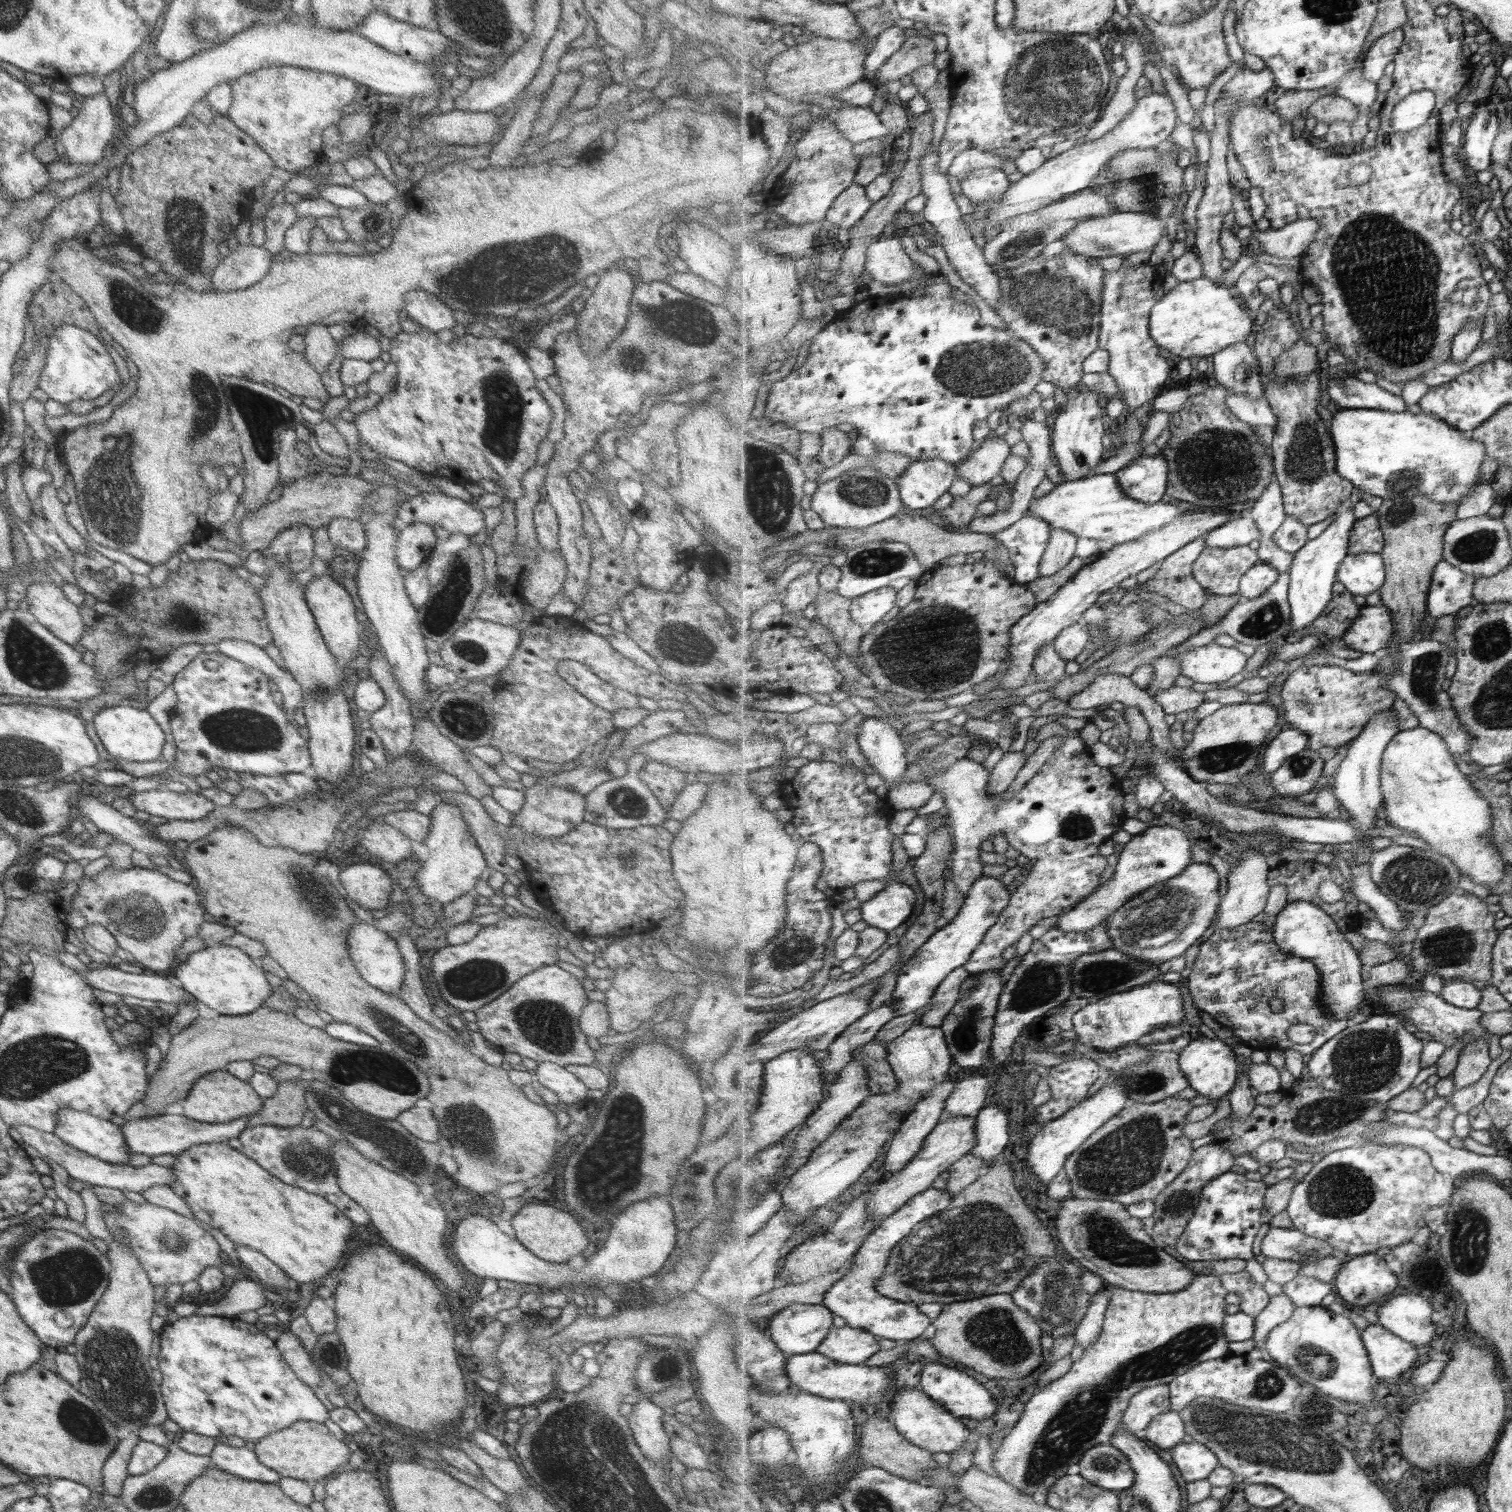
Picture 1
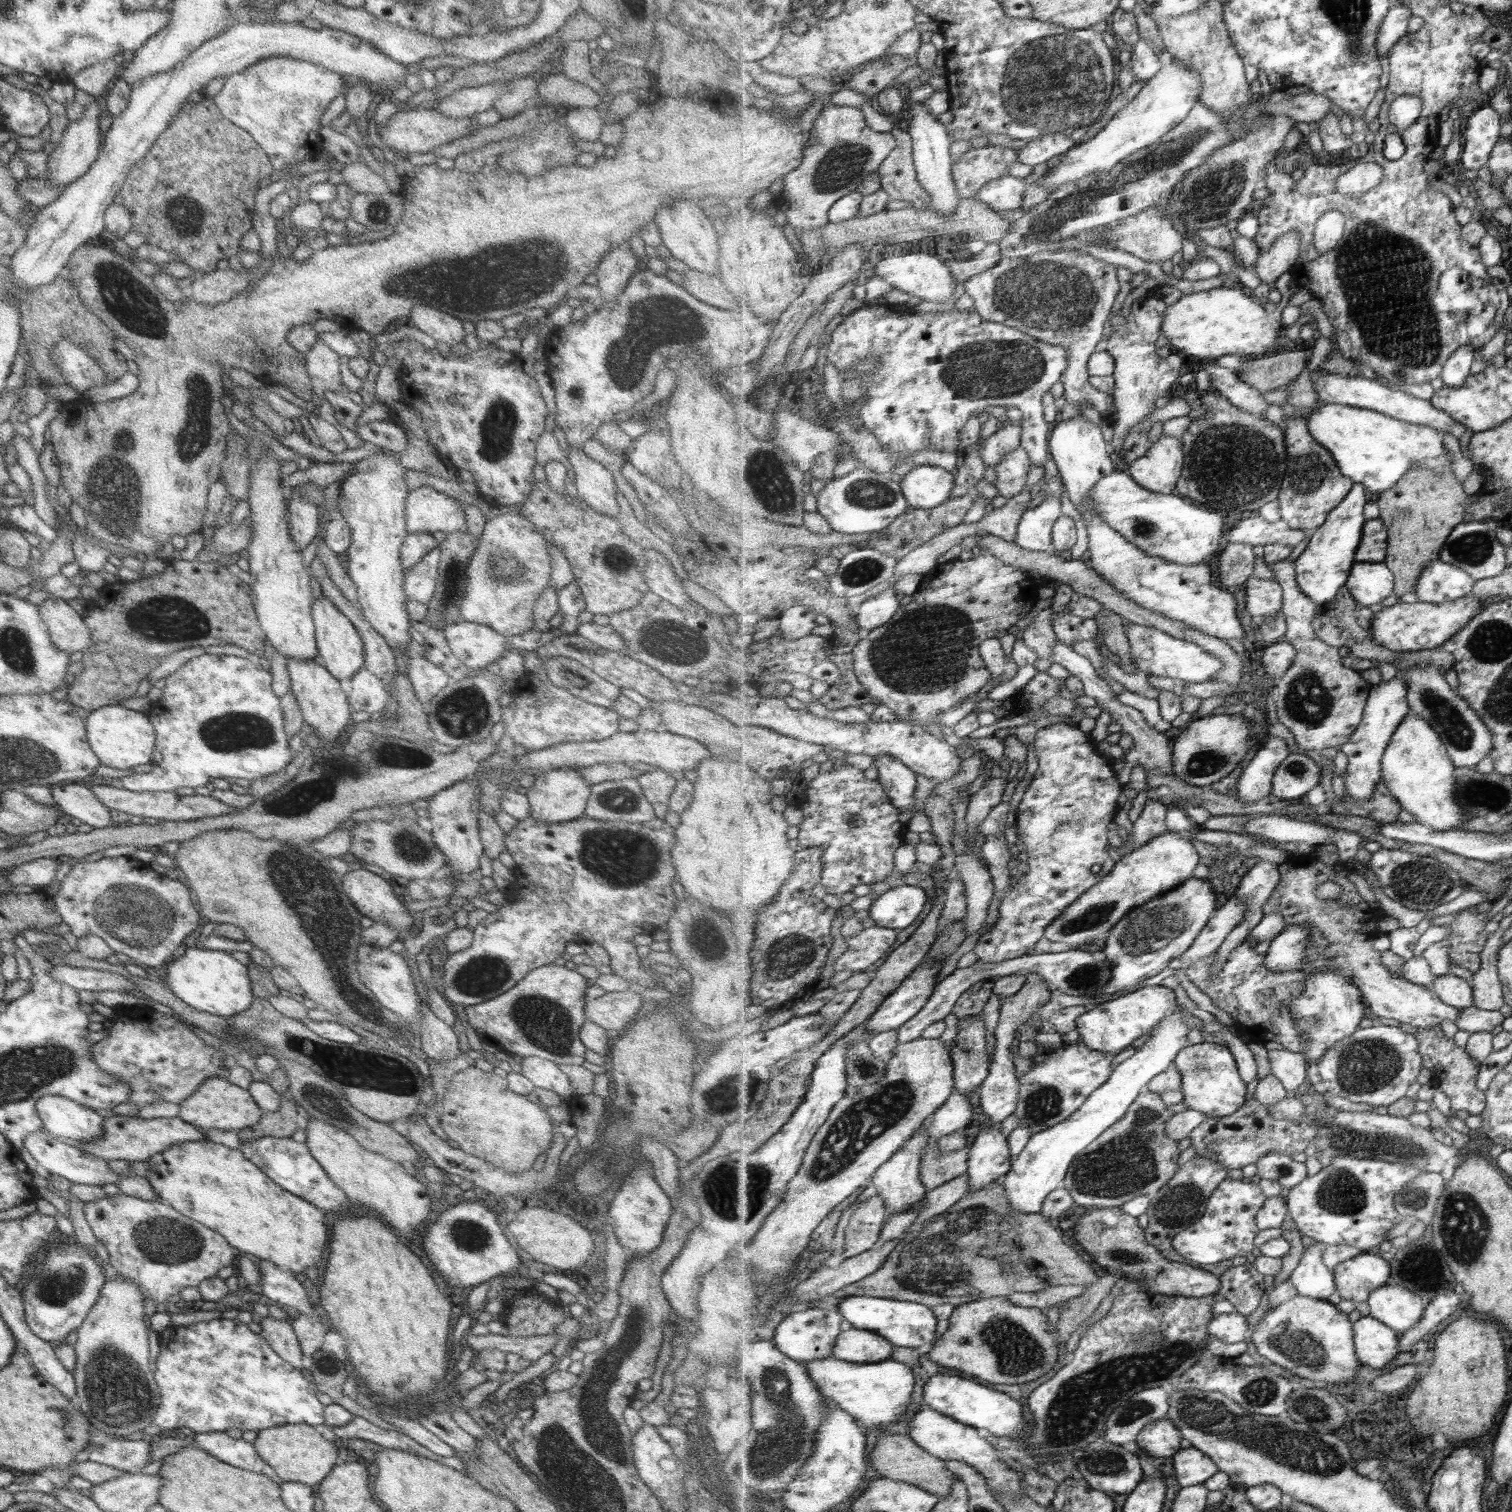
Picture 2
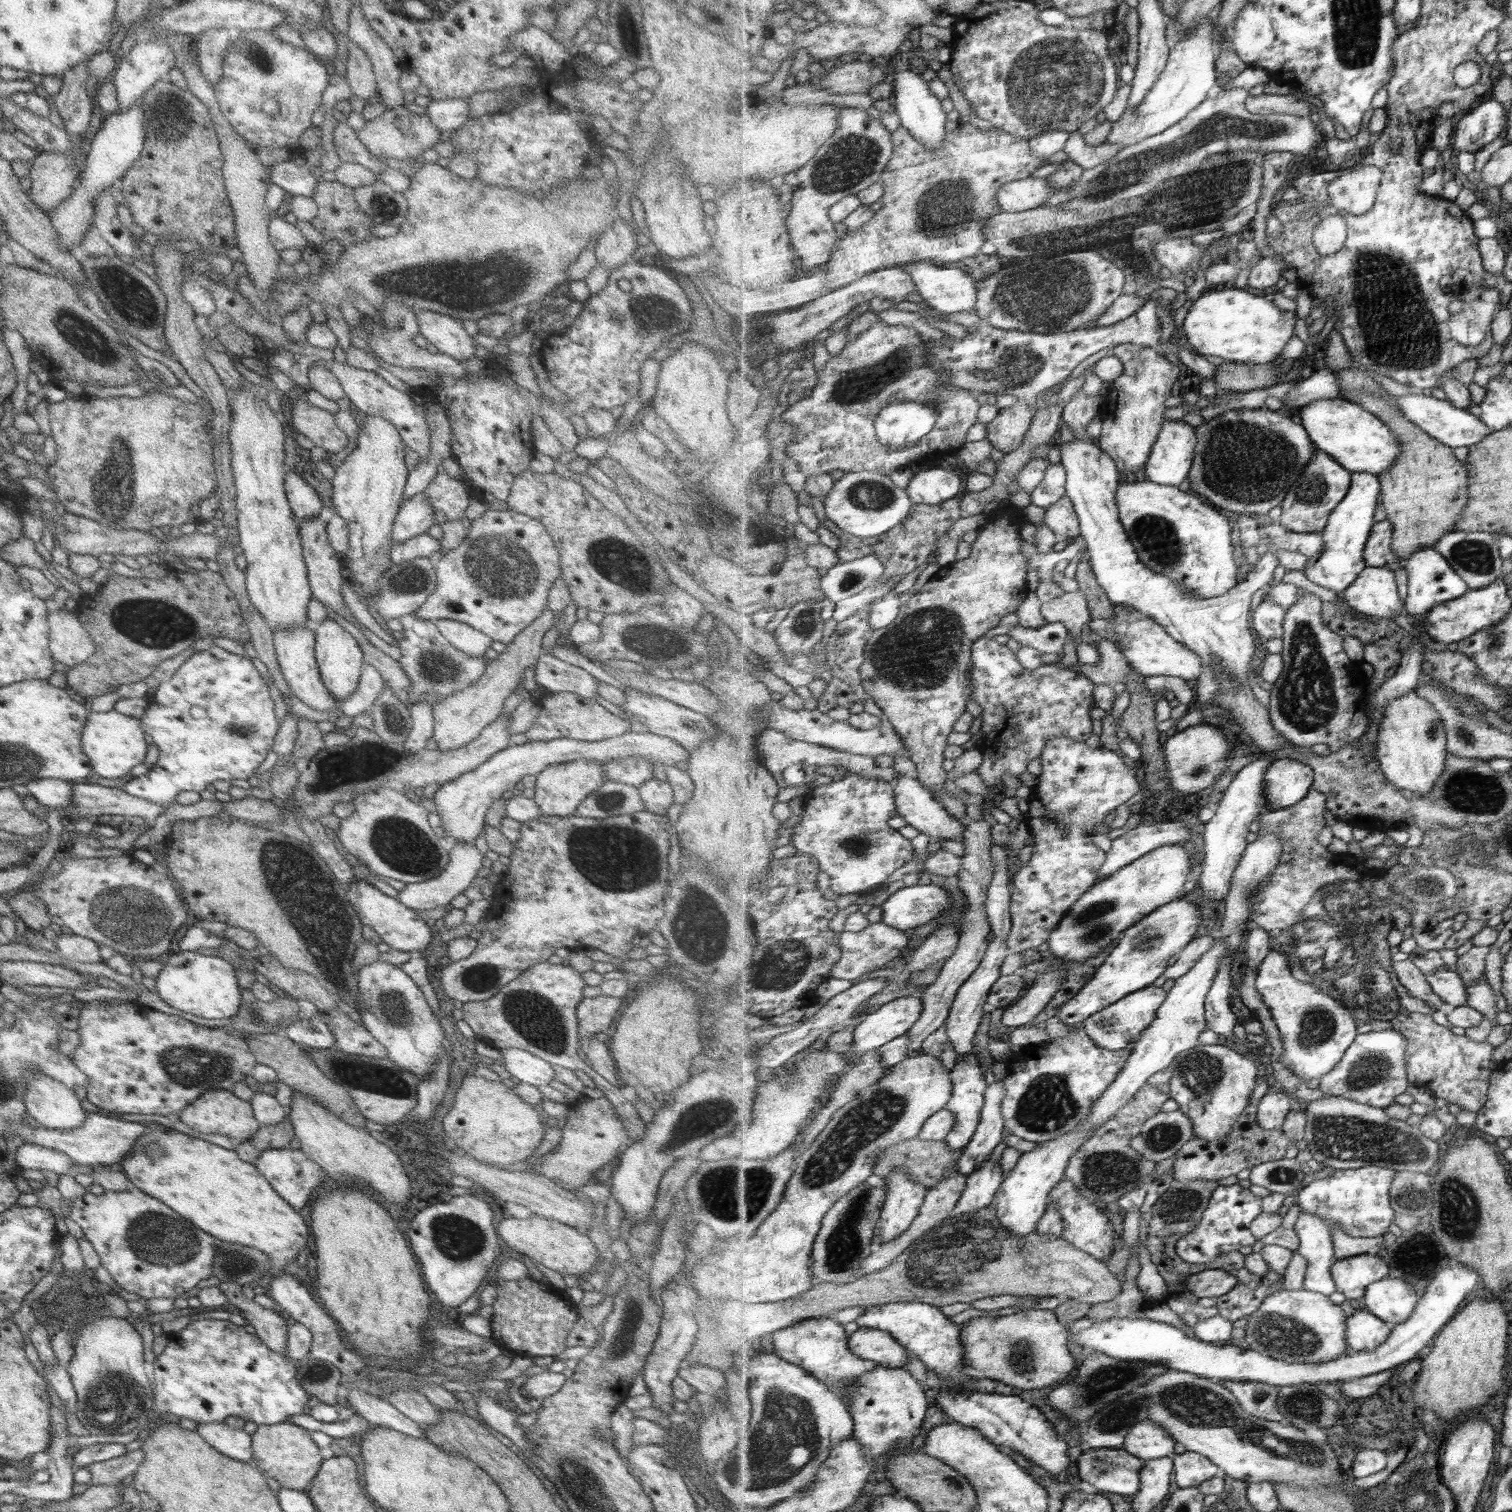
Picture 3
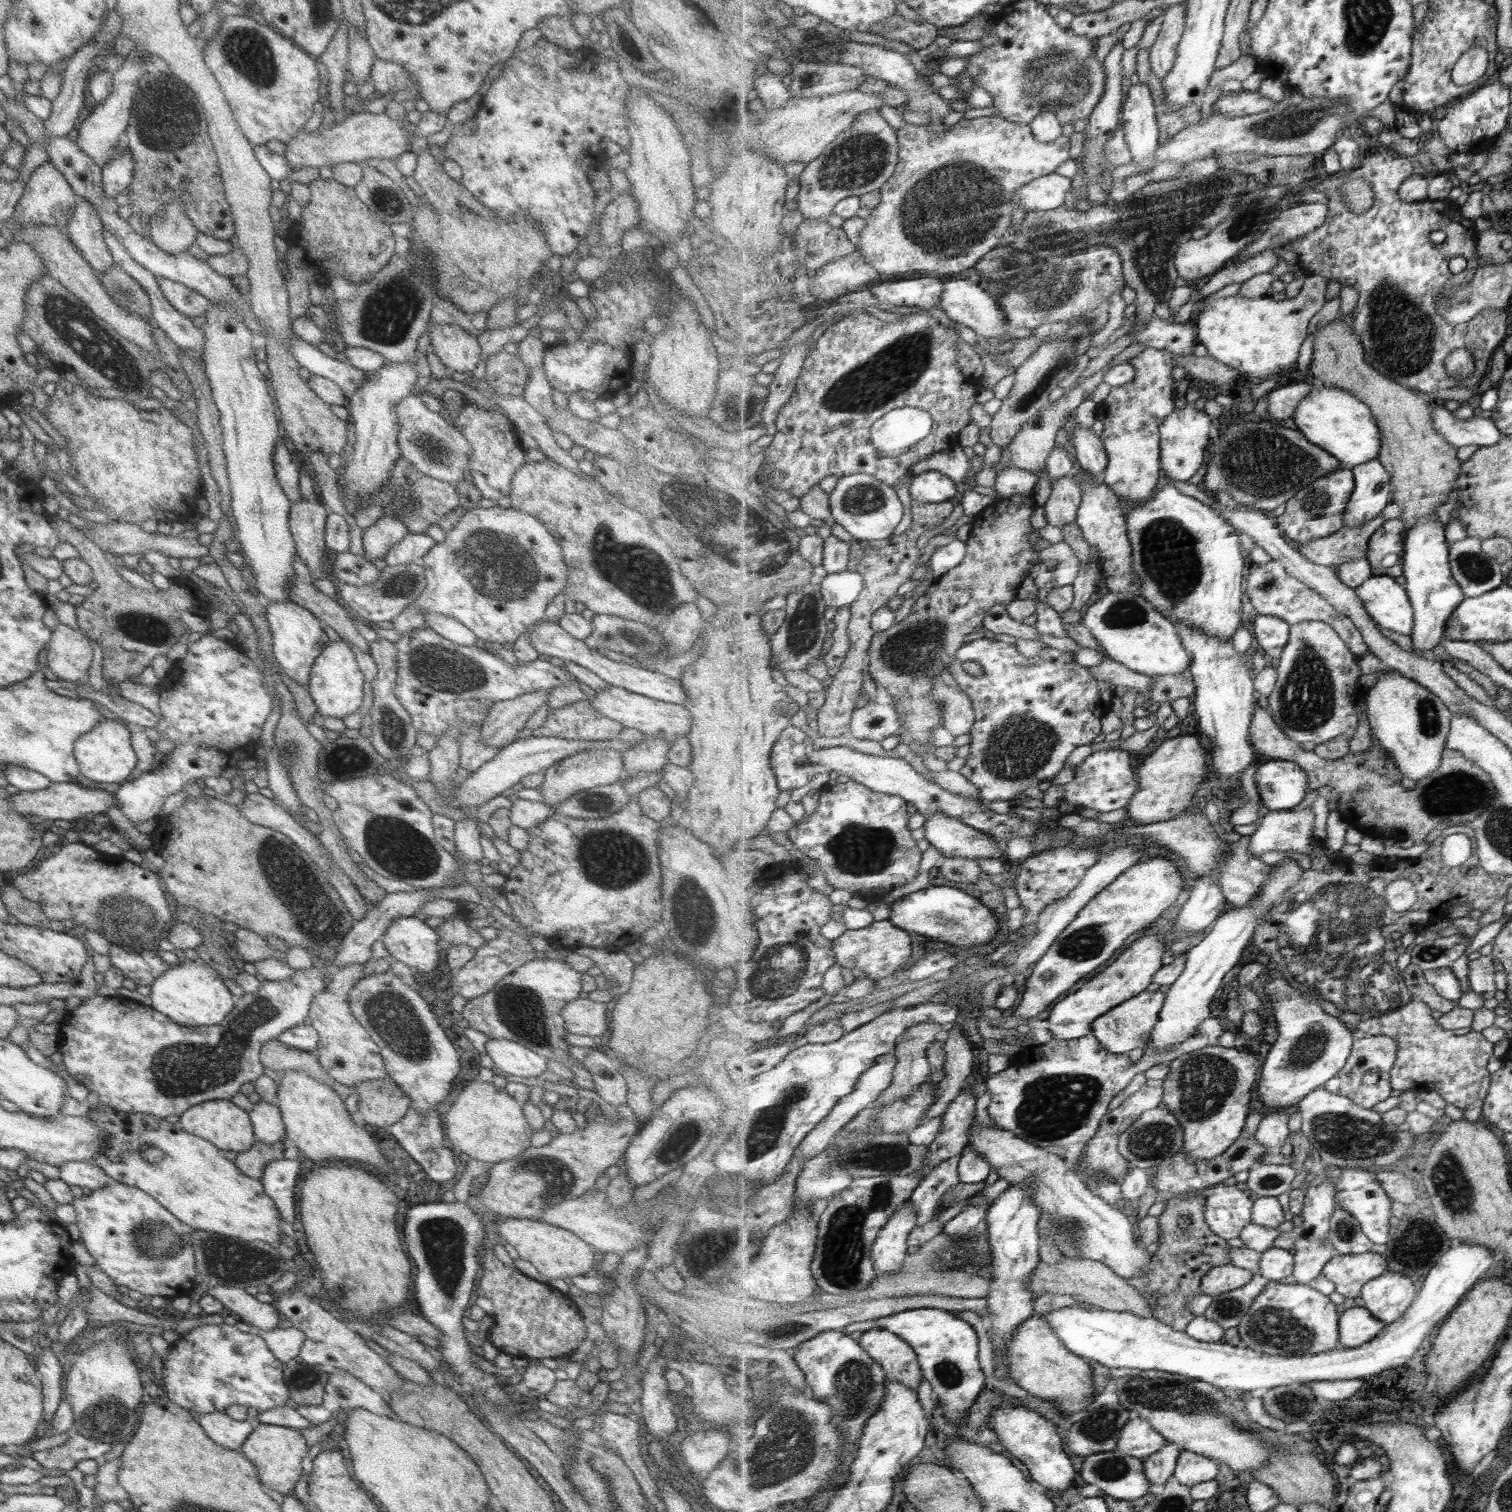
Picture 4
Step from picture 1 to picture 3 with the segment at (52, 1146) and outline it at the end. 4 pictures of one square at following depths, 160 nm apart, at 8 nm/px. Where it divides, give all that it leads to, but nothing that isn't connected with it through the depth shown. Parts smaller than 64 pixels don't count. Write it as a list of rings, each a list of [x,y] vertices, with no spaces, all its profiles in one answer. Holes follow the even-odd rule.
[[[23,1144],[15,1152],[14,1163],[20,1170],[47,1170],[57,1176],[72,1175],[73,1162],[59,1152],[39,1148],[37,1144]]]

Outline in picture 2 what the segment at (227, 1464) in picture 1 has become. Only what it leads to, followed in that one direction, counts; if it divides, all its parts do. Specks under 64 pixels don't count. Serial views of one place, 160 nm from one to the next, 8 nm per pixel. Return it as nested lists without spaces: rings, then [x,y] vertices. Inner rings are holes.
[[[201,1432],[194,1435],[197,1448],[214,1456],[219,1462],[249,1472],[265,1475],[280,1485],[282,1480],[268,1467],[255,1452],[253,1445],[243,1439],[233,1439],[223,1432]]]

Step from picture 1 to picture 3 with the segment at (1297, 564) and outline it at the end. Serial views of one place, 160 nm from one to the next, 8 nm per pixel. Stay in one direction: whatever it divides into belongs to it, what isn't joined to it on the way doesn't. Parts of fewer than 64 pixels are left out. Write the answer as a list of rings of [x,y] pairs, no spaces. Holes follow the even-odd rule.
[[[1370,472],[1352,473],[1352,485],[1348,495],[1335,508],[1327,526],[1321,532],[1324,549],[1318,555],[1312,556],[1305,565],[1304,572],[1308,580],[1323,588],[1343,593],[1359,578],[1368,567],[1364,551],[1376,523],[1375,510],[1379,504],[1379,494],[1382,494],[1379,476]]]

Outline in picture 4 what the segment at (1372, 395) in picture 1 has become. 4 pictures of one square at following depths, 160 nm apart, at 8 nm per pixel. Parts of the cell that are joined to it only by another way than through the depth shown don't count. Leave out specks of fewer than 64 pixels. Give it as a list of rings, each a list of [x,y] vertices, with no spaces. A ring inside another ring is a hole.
[[[1313,382],[1291,383],[1281,388],[1273,388],[1267,393],[1268,412],[1271,420],[1281,424],[1286,418],[1294,418],[1298,404],[1303,402],[1314,389]],[[1439,400],[1433,401],[1431,412],[1435,420],[1435,429],[1439,429],[1444,439],[1457,448],[1471,446],[1471,444],[1488,447],[1499,443],[1502,439],[1503,433],[1495,425],[1491,416],[1460,419],[1454,411],[1447,410],[1443,401]]]

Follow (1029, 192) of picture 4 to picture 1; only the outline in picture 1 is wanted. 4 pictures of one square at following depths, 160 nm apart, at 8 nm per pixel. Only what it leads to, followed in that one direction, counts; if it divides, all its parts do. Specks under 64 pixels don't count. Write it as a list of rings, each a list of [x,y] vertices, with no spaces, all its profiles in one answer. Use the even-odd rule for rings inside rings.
[[[999,168],[975,170],[960,178],[961,193],[975,206],[999,202],[1013,184]]]

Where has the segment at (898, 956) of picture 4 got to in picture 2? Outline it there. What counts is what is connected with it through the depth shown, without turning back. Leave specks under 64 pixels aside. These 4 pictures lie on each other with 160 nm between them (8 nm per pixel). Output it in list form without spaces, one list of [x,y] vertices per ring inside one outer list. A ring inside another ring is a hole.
[[[876,924],[857,936],[845,938],[847,950],[834,962],[833,974],[844,970],[857,973],[871,968],[897,942],[897,931]]]

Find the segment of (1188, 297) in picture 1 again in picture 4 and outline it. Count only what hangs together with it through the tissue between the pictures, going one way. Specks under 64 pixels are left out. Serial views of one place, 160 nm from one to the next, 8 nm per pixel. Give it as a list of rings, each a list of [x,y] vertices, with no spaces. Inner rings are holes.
[[[1307,274],[1300,293],[1291,299],[1278,301],[1270,296],[1247,298],[1238,295],[1213,300],[1205,304],[1196,318],[1196,338],[1213,358],[1247,374],[1247,380],[1255,384],[1288,377],[1305,338],[1314,329],[1316,314],[1326,304],[1328,283],[1321,276]]]

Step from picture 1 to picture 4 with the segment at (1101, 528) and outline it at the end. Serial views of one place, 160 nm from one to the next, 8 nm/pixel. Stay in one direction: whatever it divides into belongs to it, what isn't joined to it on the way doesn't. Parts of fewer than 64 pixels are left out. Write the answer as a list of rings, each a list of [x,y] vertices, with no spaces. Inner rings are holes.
[[[1166,482],[1155,490],[1146,503],[1133,506],[1126,514],[1126,519],[1132,544],[1133,568],[1142,578],[1142,596],[1167,620],[1197,628],[1213,638],[1232,640],[1237,628],[1242,626],[1240,608],[1246,596],[1243,572],[1247,562],[1236,526],[1227,522],[1223,515],[1217,514],[1211,505],[1183,494],[1172,482]]]

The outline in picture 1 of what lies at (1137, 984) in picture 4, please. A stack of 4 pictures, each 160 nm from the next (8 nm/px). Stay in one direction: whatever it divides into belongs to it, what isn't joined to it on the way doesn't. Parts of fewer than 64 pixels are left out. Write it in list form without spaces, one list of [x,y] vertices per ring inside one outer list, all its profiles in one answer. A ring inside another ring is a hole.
[[[1192,862],[1179,876],[1135,895],[1109,918],[1114,947],[1129,956],[1161,965],[1189,950],[1205,936],[1222,904],[1219,874],[1209,863]]]

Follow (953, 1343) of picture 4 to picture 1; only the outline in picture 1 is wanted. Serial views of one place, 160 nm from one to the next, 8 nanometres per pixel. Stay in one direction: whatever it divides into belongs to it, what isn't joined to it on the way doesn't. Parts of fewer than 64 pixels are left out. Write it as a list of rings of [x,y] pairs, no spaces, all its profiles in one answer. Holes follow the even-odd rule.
[[[932,1186],[929,1190],[918,1194],[901,1210],[883,1219],[873,1234],[865,1240],[861,1250],[854,1255],[854,1263],[847,1274],[825,1293],[824,1305],[841,1316],[847,1325],[866,1330],[878,1338],[908,1342],[923,1336],[923,1332],[933,1323],[932,1318],[909,1303],[883,1296],[883,1293],[876,1289],[876,1284],[884,1274],[883,1270],[887,1268],[891,1253],[897,1244],[911,1235],[920,1222],[951,1208],[951,1201],[952,1194],[949,1191]]]

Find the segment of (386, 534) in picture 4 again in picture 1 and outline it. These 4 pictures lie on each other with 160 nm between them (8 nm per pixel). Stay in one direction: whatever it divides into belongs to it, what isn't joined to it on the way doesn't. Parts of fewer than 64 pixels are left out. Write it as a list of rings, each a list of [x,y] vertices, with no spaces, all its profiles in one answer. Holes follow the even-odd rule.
[[[412,492],[411,499],[401,502],[397,512],[398,524],[438,524],[449,534],[472,537],[484,528],[483,515],[478,508],[457,496],[443,493]]]

